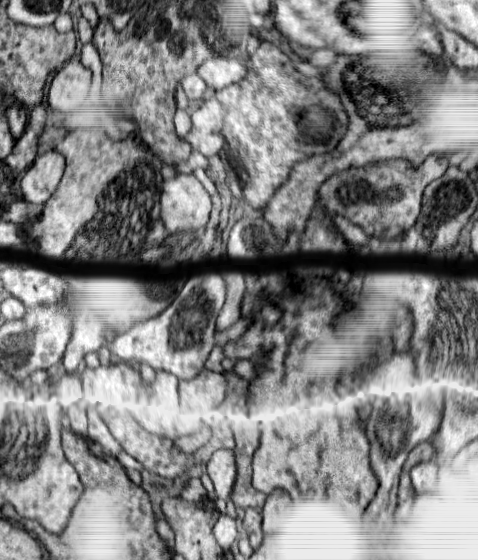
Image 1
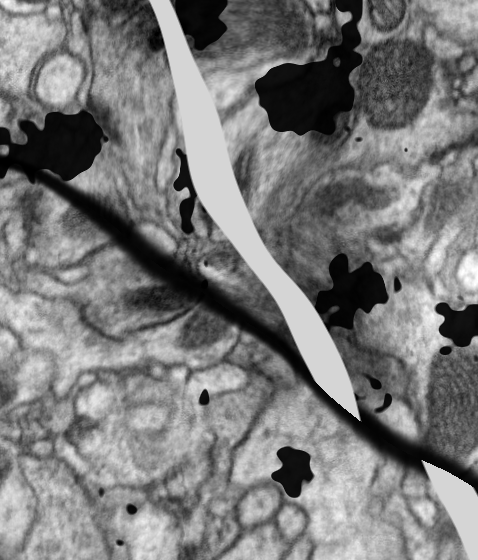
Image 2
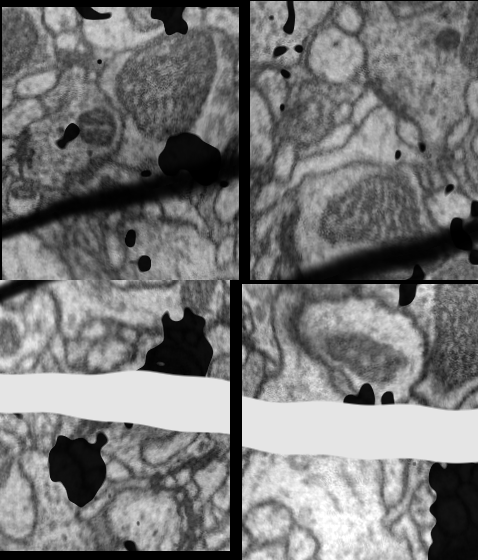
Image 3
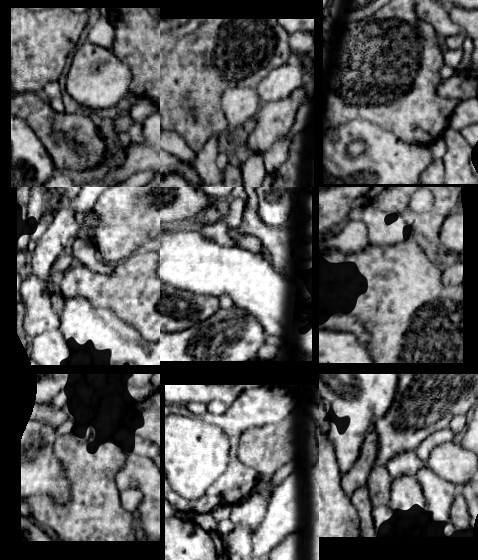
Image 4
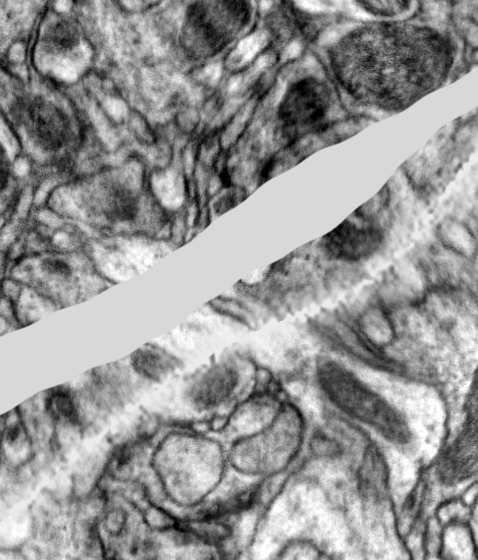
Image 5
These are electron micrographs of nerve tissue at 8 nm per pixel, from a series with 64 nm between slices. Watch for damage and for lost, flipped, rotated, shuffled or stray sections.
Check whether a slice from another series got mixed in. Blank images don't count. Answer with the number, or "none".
none

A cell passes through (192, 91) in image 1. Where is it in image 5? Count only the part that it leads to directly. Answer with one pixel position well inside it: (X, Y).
(212, 72)

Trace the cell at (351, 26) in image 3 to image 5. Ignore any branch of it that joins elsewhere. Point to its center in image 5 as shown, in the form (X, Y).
(63, 3)

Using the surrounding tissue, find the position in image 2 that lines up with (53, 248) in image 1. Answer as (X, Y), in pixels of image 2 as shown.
(50, 213)

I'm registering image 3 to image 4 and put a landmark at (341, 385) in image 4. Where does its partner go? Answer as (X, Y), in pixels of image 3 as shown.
(365, 361)

